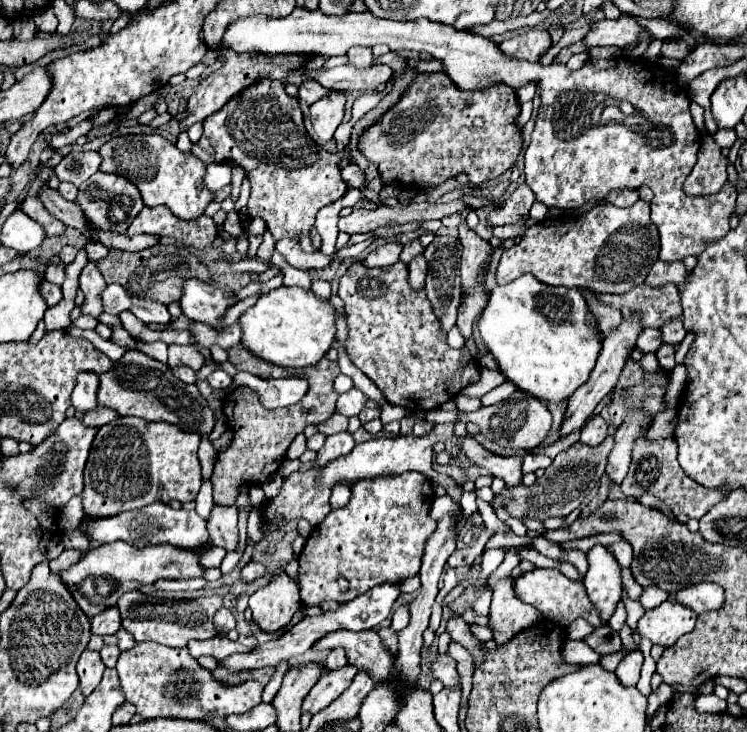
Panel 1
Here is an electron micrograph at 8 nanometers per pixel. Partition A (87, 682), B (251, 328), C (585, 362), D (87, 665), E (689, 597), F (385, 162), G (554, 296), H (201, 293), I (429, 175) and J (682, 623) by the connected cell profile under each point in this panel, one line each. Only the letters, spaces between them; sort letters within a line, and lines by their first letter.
A D
B
C G
E
F I
H
J

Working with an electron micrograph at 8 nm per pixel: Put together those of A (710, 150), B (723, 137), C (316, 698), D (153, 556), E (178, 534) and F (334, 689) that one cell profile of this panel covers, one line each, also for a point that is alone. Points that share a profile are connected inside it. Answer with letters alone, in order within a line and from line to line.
A
B
C F
D
E

